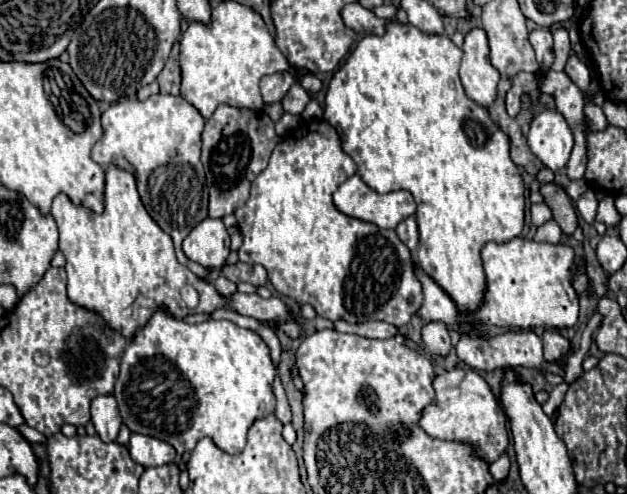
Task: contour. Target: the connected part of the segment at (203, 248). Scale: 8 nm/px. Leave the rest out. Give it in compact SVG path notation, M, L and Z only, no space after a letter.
M205 217L183 241L183 251L203 267L221 267L229 255L229 233L221 219Z

